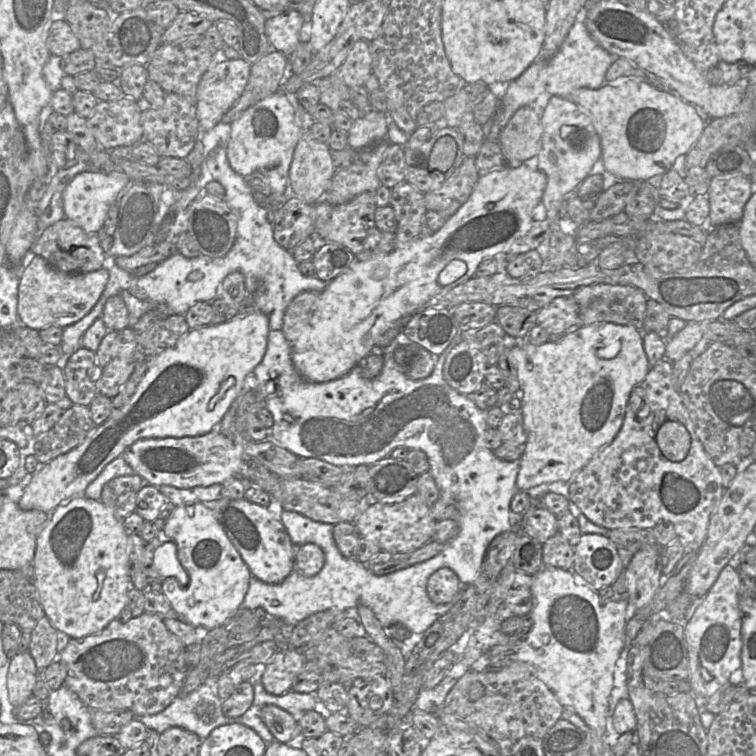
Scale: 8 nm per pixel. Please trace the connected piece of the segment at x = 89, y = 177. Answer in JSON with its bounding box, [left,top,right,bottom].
[62,170,129,233]

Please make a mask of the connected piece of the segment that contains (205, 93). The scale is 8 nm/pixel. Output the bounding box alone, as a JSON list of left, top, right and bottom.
[195,59,251,135]

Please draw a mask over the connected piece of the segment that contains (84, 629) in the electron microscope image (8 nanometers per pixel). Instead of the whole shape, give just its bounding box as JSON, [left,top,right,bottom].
[33,495,131,639]

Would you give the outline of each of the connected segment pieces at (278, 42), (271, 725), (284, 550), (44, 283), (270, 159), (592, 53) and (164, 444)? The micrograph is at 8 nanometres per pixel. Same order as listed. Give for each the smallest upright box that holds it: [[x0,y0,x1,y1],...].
[[264,10,303,59],[261,705,301,743],[203,497,298,584],[17,253,109,331],[226,91,299,195],[498,19,616,129],[122,428,243,489]]

